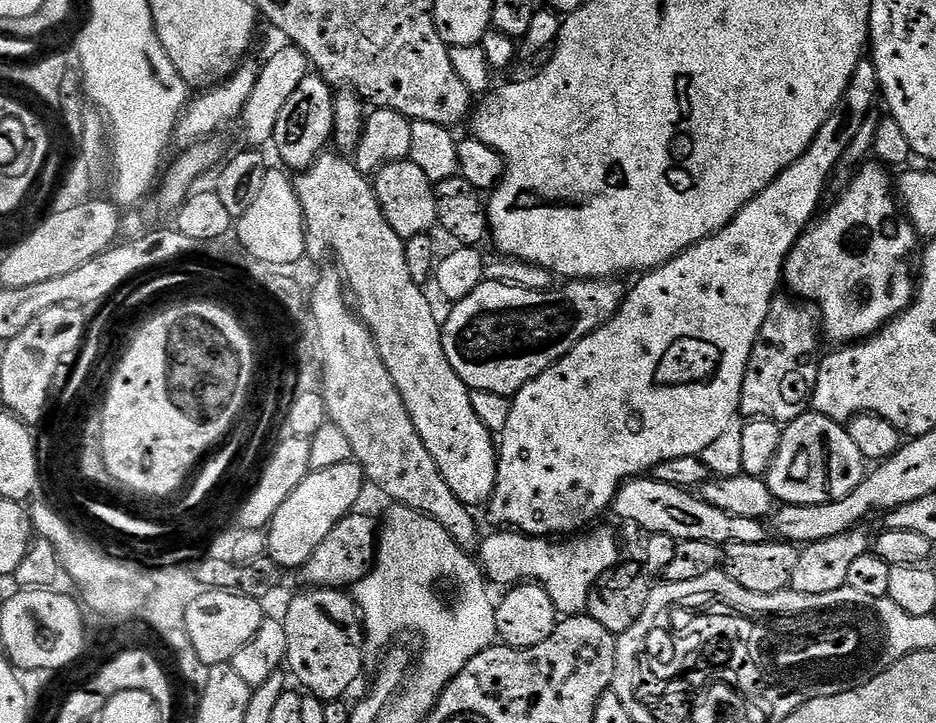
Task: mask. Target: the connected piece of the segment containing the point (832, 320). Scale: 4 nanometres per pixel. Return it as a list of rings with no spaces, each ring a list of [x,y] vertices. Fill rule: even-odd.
[[[865,162],[856,169],[854,175],[843,185],[844,193],[841,194],[840,200],[836,200],[828,208],[828,213],[821,218],[820,221],[813,223],[803,234],[800,235],[800,241],[792,248],[792,252],[788,255],[788,260],[784,263],[782,269],[782,280],[785,285],[789,284],[791,295],[799,298],[818,309],[818,320],[822,325],[822,332],[825,337],[828,336],[832,340],[837,340],[837,345],[843,346],[853,342],[866,340],[870,336],[876,335],[884,325],[896,319],[901,312],[907,310],[912,305],[916,294],[917,285],[914,283],[914,268],[908,265],[908,259],[912,256],[912,251],[916,248],[916,240],[918,241],[918,233],[912,226],[912,221],[902,211],[901,205],[898,203],[897,197],[894,195],[894,180],[888,177],[889,169],[880,162]]]

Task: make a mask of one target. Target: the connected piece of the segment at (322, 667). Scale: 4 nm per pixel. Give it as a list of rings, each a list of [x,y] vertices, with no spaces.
[[[313,588],[300,592],[282,613],[286,630],[287,671],[307,695],[325,702],[347,697],[364,668],[366,641],[358,623],[355,599],[339,588]]]

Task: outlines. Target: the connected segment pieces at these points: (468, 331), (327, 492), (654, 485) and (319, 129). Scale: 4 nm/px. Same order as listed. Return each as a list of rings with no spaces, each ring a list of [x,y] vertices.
[[[605,278],[602,280],[568,280],[561,288],[552,288],[549,292],[543,292],[540,288],[519,288],[516,284],[503,284],[500,280],[485,279],[474,290],[470,290],[470,294],[466,294],[466,298],[455,301],[450,316],[442,326],[442,346],[446,350],[446,358],[450,358],[450,366],[454,366],[454,370],[458,374],[458,378],[462,378],[462,382],[472,392],[489,392],[490,394],[498,394],[499,396],[513,397],[518,390],[522,390],[522,386],[526,386],[526,382],[530,382],[534,378],[538,378],[538,374],[545,372],[554,362],[561,360],[567,352],[574,350],[574,346],[578,346],[578,342],[582,342],[582,338],[586,338],[600,325],[605,324],[611,316],[616,315],[620,311],[620,303],[624,301],[626,295],[625,285],[620,285],[621,281],[616,278]]]
[[[355,462],[330,466],[317,472],[309,471],[298,490],[294,490],[294,494],[290,494],[290,498],[286,498],[282,506],[278,506],[278,512],[267,527],[267,555],[281,569],[299,570],[308,561],[310,554],[314,554],[314,550],[322,546],[322,538],[326,538],[326,534],[334,530],[336,523],[359,505],[356,503],[359,502],[364,488],[366,489],[364,470]]]
[[[655,478],[626,480],[612,500],[611,511],[624,520],[637,524],[644,534],[666,534],[678,542],[710,542],[711,544],[737,544],[738,542],[762,542],[769,539],[770,532],[761,521],[742,518],[706,502],[695,491],[678,486],[666,486]]]
[[[310,74],[298,82],[298,90],[290,94],[282,114],[278,114],[278,126],[274,126],[272,144],[280,155],[285,169],[303,170],[310,167],[316,159],[329,147],[334,130],[334,95],[333,85],[323,76]]]

